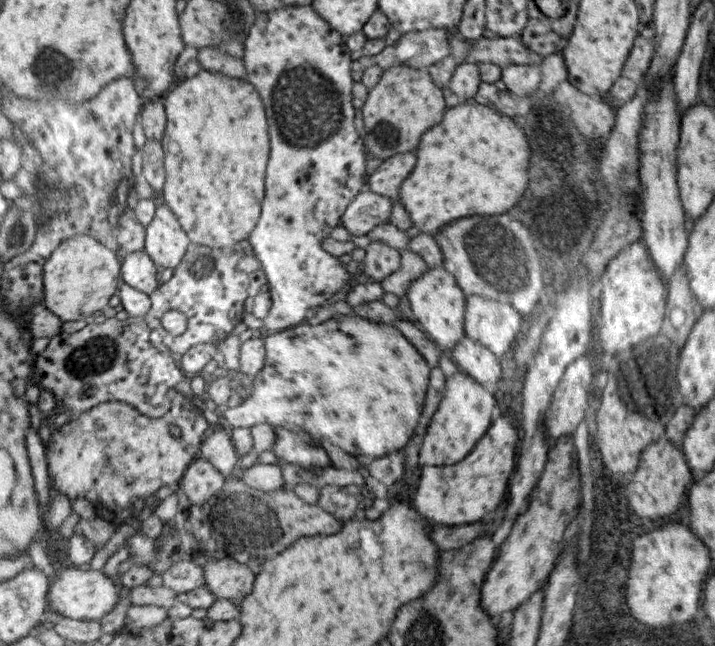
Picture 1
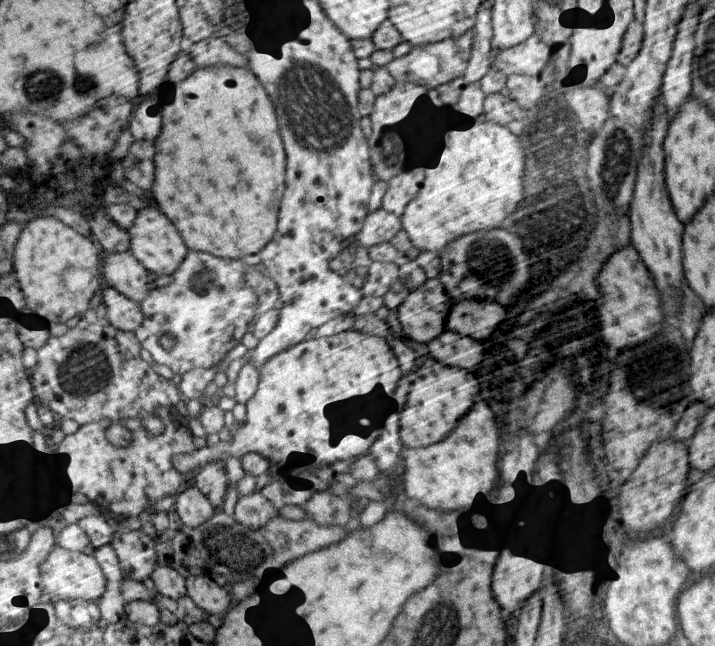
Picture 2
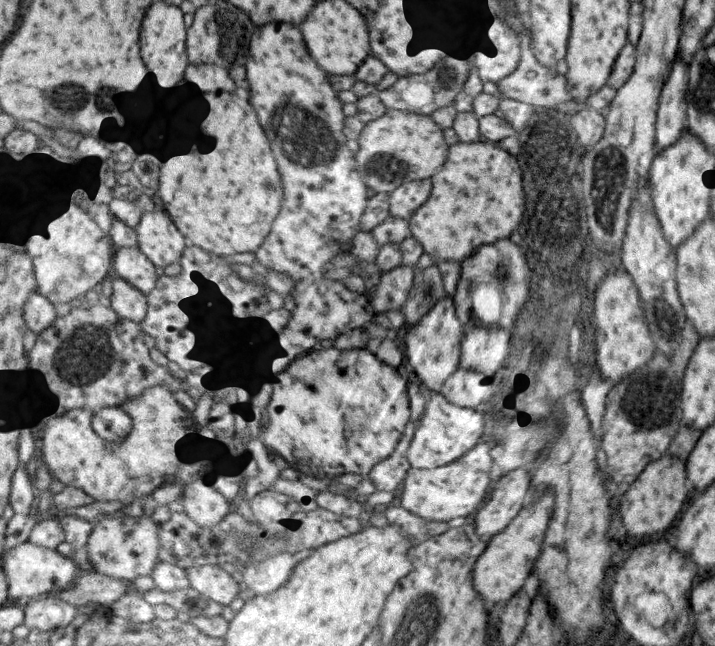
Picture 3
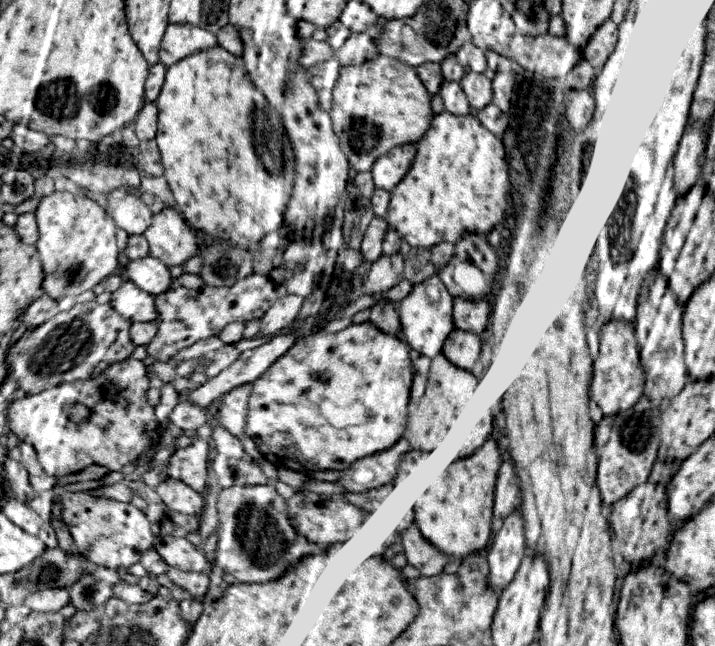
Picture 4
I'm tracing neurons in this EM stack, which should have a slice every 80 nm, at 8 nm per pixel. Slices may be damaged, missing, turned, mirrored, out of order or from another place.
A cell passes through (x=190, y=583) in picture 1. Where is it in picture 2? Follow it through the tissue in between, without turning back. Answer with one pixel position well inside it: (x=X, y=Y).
(x=169, y=582)

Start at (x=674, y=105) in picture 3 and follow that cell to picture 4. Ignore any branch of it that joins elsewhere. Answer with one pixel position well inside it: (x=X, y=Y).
(x=689, y=160)

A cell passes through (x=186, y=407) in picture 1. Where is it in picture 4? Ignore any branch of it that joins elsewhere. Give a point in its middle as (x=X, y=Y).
(x=123, y=427)

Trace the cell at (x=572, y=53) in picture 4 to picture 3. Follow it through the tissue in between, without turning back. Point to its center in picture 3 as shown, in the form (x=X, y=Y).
(x=540, y=87)

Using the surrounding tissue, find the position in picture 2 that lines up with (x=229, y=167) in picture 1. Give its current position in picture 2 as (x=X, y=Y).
(x=238, y=173)

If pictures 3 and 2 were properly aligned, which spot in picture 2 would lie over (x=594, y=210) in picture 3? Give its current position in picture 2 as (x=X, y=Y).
(x=597, y=196)

